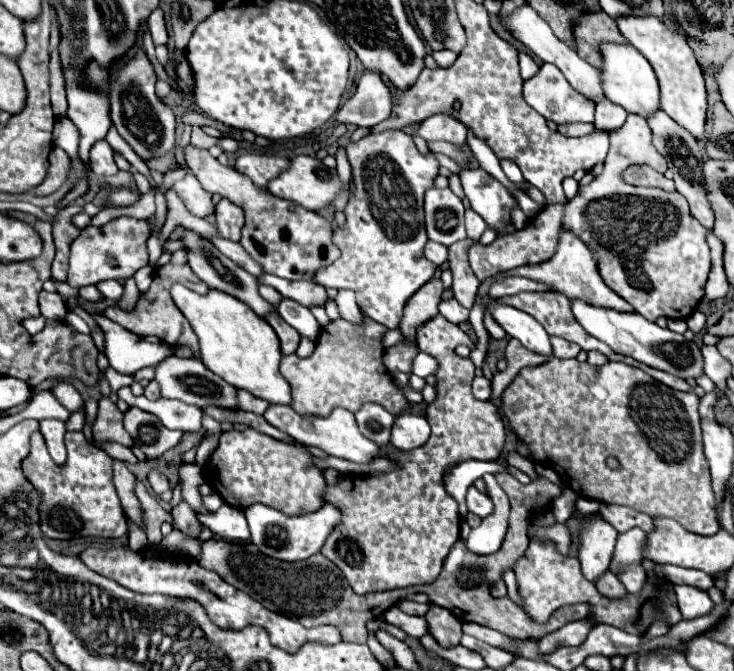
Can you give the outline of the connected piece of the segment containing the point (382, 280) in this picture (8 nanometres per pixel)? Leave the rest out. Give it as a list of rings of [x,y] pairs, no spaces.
[[[384,130],[380,134],[364,136],[358,142],[346,144],[346,154],[352,166],[352,178],[356,184],[356,192],[352,196],[352,202],[348,202],[344,214],[346,214],[346,226],[338,228],[332,236],[334,244],[340,248],[340,258],[320,268],[320,272],[314,272],[312,282],[328,288],[348,288],[356,292],[358,306],[370,316],[372,320],[388,326],[398,328],[402,320],[402,312],[406,306],[406,300],[424,286],[432,276],[436,266],[430,264],[424,256],[424,244],[428,240],[424,230],[424,192],[434,186],[434,178],[438,176],[438,162],[434,156],[422,156],[412,140],[402,130]]]

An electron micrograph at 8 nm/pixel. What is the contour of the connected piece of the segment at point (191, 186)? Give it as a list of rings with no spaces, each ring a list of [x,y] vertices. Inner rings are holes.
[[[186,174],[182,180],[172,184],[172,190],[176,190],[176,194],[180,196],[180,200],[184,202],[184,206],[194,214],[204,218],[206,214],[214,212],[214,204],[212,204],[212,194],[208,194],[200,182],[196,180],[194,174]]]

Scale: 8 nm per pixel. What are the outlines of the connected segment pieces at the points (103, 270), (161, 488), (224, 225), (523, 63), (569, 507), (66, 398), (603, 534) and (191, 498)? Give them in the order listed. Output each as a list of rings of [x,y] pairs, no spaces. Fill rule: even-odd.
[[[116,218],[104,226],[86,226],[80,236],[70,246],[70,268],[68,268],[68,284],[72,288],[80,288],[86,284],[96,284],[100,280],[126,280],[134,276],[134,272],[148,264],[146,240],[150,236],[150,224],[146,220],[136,218]]]
[[[150,470],[148,482],[150,482],[150,486],[152,486],[152,490],[154,490],[156,494],[162,494],[162,492],[170,490],[170,482],[168,482],[166,474],[162,474],[162,472],[158,472],[158,470]]]
[[[222,198],[216,204],[216,218],[218,218],[218,234],[228,238],[228,240],[238,242],[240,230],[244,226],[244,212],[242,212],[242,208],[232,204],[230,200]]]
[[[520,52],[520,70],[522,70],[522,78],[524,80],[528,80],[528,78],[532,78],[536,72],[538,72],[538,64],[526,54],[526,52]]]
[[[568,486],[561,489],[561,495],[552,503],[552,512],[557,523],[565,523],[570,517],[578,495]]]
[[[56,382],[54,386],[52,386],[52,394],[56,396],[56,400],[66,408],[66,410],[70,410],[70,412],[76,412],[76,410],[80,410],[82,406],[84,406],[84,402],[82,402],[82,396],[80,396],[80,392],[70,384],[70,382]]]
[[[598,514],[592,516],[592,520],[584,526],[580,532],[580,564],[584,577],[596,582],[610,564],[610,556],[614,552],[618,532],[604,522]]]
[[[192,462],[192,464],[182,464],[182,466],[180,466],[180,478],[182,478],[182,498],[188,500],[188,504],[190,504],[196,512],[208,514],[210,510],[204,506],[202,494],[198,492],[198,486],[204,482],[202,466],[198,466],[196,462]]]

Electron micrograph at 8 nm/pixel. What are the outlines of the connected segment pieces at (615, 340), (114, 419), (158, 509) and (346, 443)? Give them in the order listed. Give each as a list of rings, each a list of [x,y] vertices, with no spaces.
[[[580,300],[572,302],[572,312],[588,334],[606,342],[618,354],[630,356],[642,364],[664,370],[664,372],[674,374],[682,380],[698,378],[704,374],[704,356],[702,356],[702,352],[694,340],[686,340],[682,334],[676,334],[668,328],[660,328],[656,322],[646,320],[638,312],[622,314],[616,310],[596,308],[596,306],[590,306],[590,304],[580,302]]]
[[[102,398],[98,402],[98,418],[92,432],[96,442],[118,442],[122,446],[132,446],[132,438],[122,426],[122,412],[110,398]]]
[[[142,482],[136,484],[136,494],[138,494],[138,500],[142,504],[142,510],[144,510],[144,516],[146,516],[146,536],[148,536],[148,542],[150,544],[156,544],[156,540],[160,540],[160,524],[162,522],[174,522],[172,514],[168,510],[164,510],[156,498],[150,496],[150,492],[144,488]]]
[[[270,406],[264,412],[264,418],[268,424],[286,432],[296,442],[302,442],[306,446],[316,446],[336,458],[344,458],[344,460],[358,462],[358,464],[370,464],[374,458],[380,456],[380,446],[374,444],[372,440],[366,440],[366,436],[362,436],[362,432],[358,432],[354,414],[344,408],[334,408],[328,418],[320,418],[320,416],[300,416],[290,406]]]

